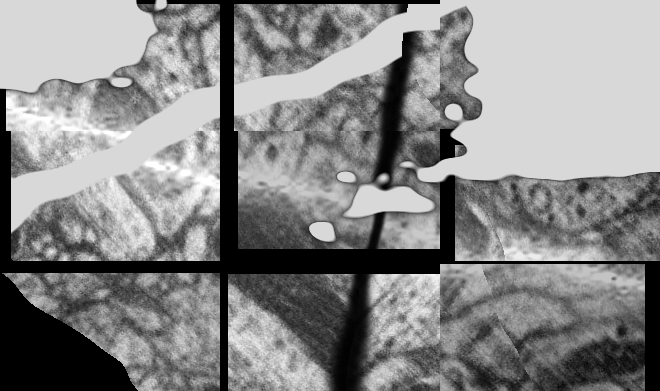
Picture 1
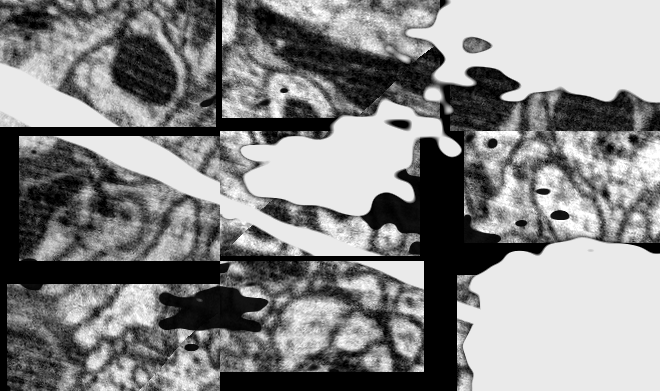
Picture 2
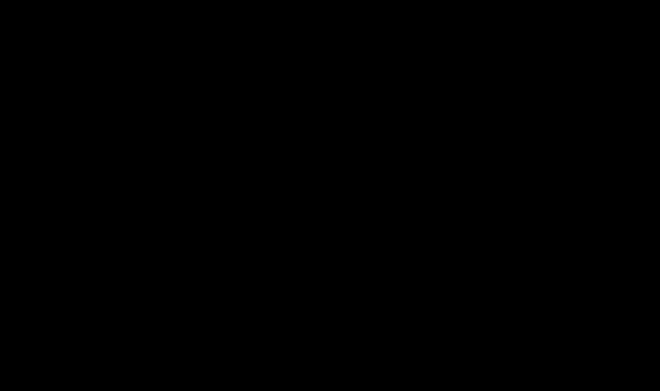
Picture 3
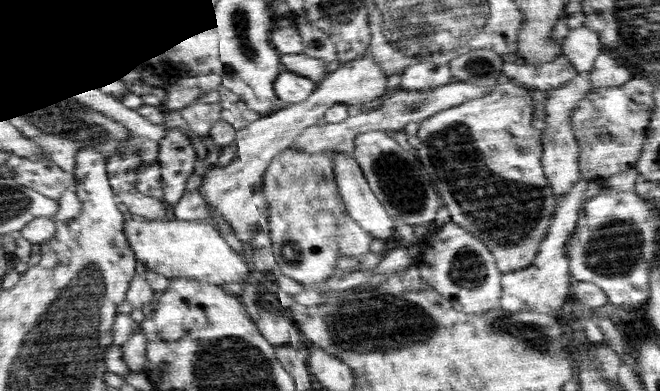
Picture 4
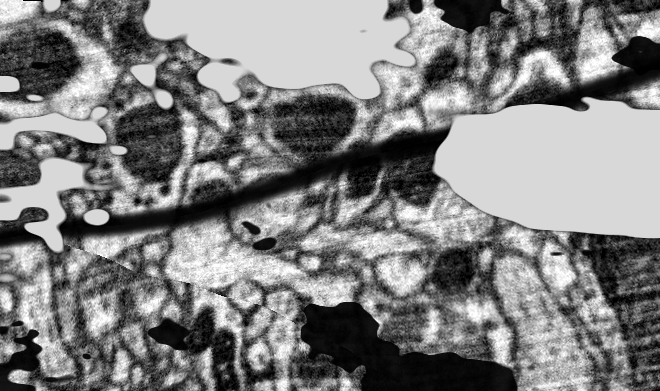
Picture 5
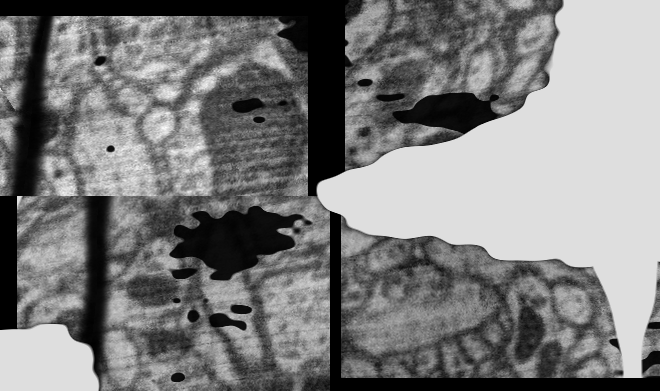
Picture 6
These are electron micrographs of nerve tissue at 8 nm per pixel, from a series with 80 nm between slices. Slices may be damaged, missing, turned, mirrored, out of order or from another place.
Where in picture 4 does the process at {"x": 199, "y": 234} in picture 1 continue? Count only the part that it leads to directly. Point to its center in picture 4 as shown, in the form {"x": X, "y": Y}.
{"x": 330, "y": 371}

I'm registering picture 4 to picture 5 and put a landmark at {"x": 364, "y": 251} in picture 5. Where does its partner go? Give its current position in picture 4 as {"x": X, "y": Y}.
{"x": 389, "y": 106}

